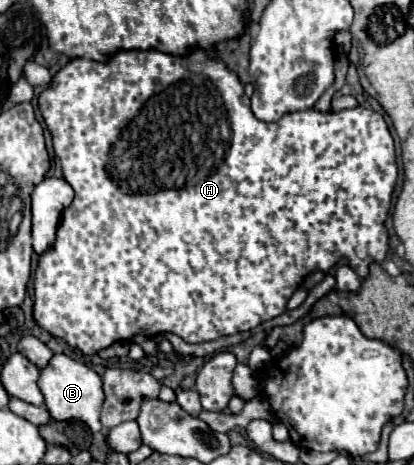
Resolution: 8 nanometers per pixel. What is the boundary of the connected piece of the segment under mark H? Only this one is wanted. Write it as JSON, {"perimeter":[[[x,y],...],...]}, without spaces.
{"perimeter":[[[152,48],[116,50],[102,60],[72,58],[52,76],[52,84],[38,96],[38,110],[52,134],[52,146],[60,158],[64,180],[74,188],[76,196],[60,220],[54,244],[38,260],[34,276],[34,322],[84,354],[96,354],[114,342],[130,340],[134,334],[150,336],[170,332],[186,342],[206,342],[252,330],[280,316],[298,284],[314,270],[328,272],[340,258],[348,258],[354,272],[366,278],[368,266],[386,258],[388,234],[384,222],[398,170],[394,140],[384,118],[374,110],[356,106],[340,112],[318,112],[310,108],[284,114],[278,122],[262,122],[254,118],[238,74],[202,48],[192,48],[186,56],[174,56]]]}

